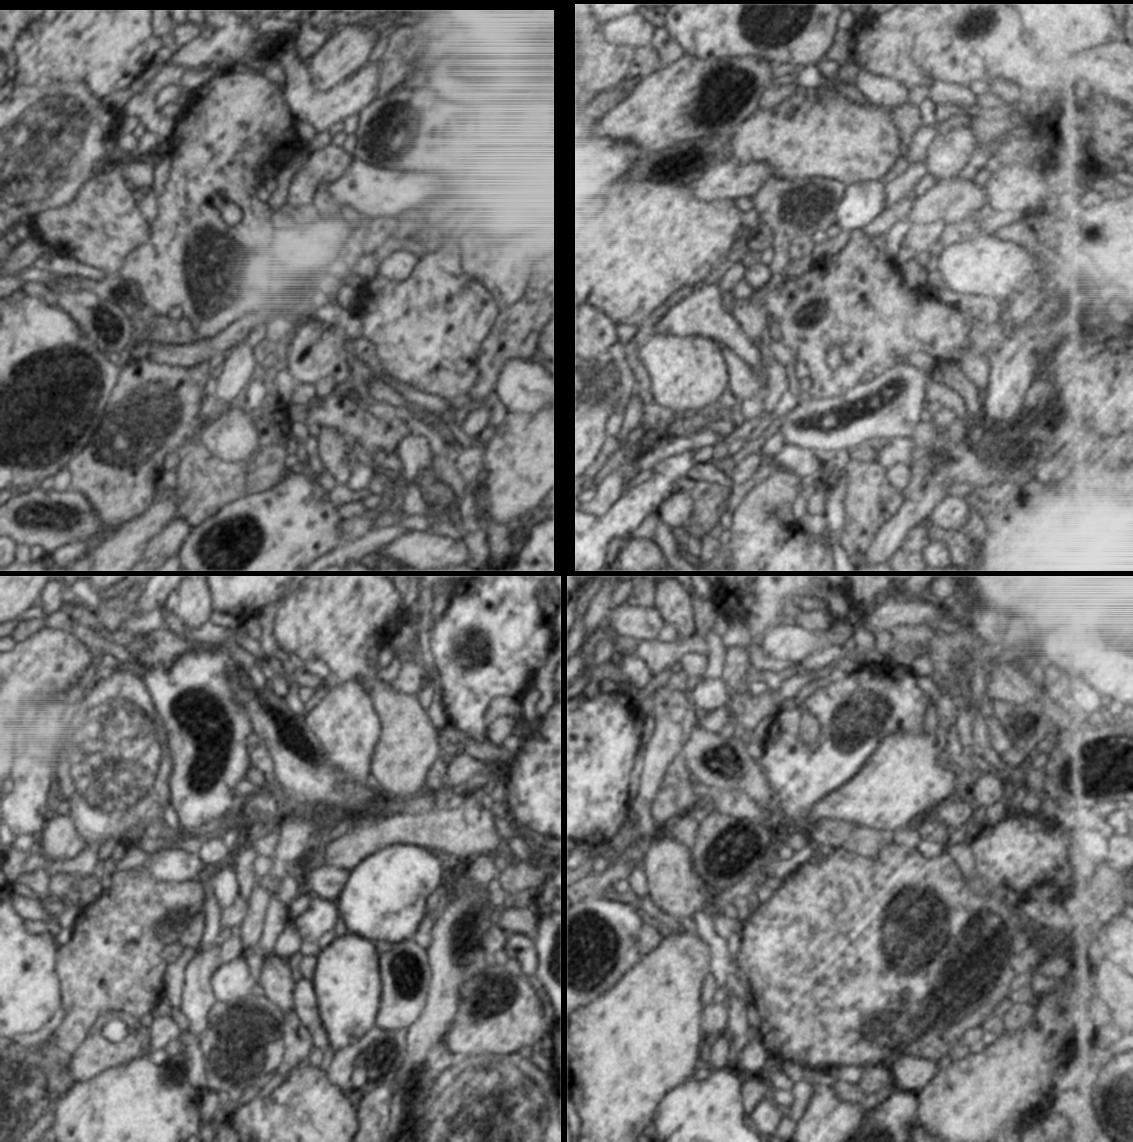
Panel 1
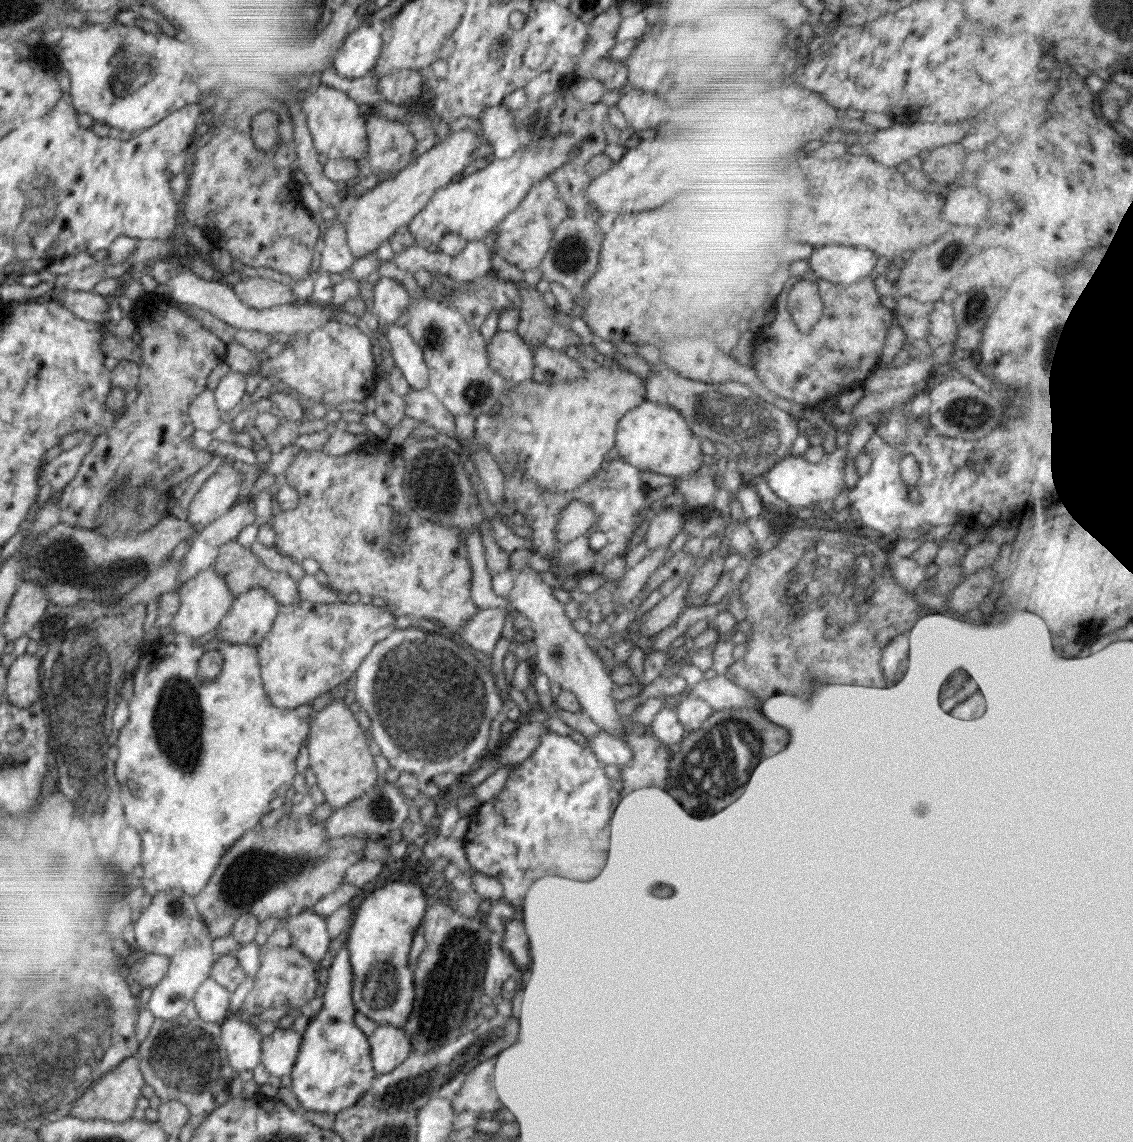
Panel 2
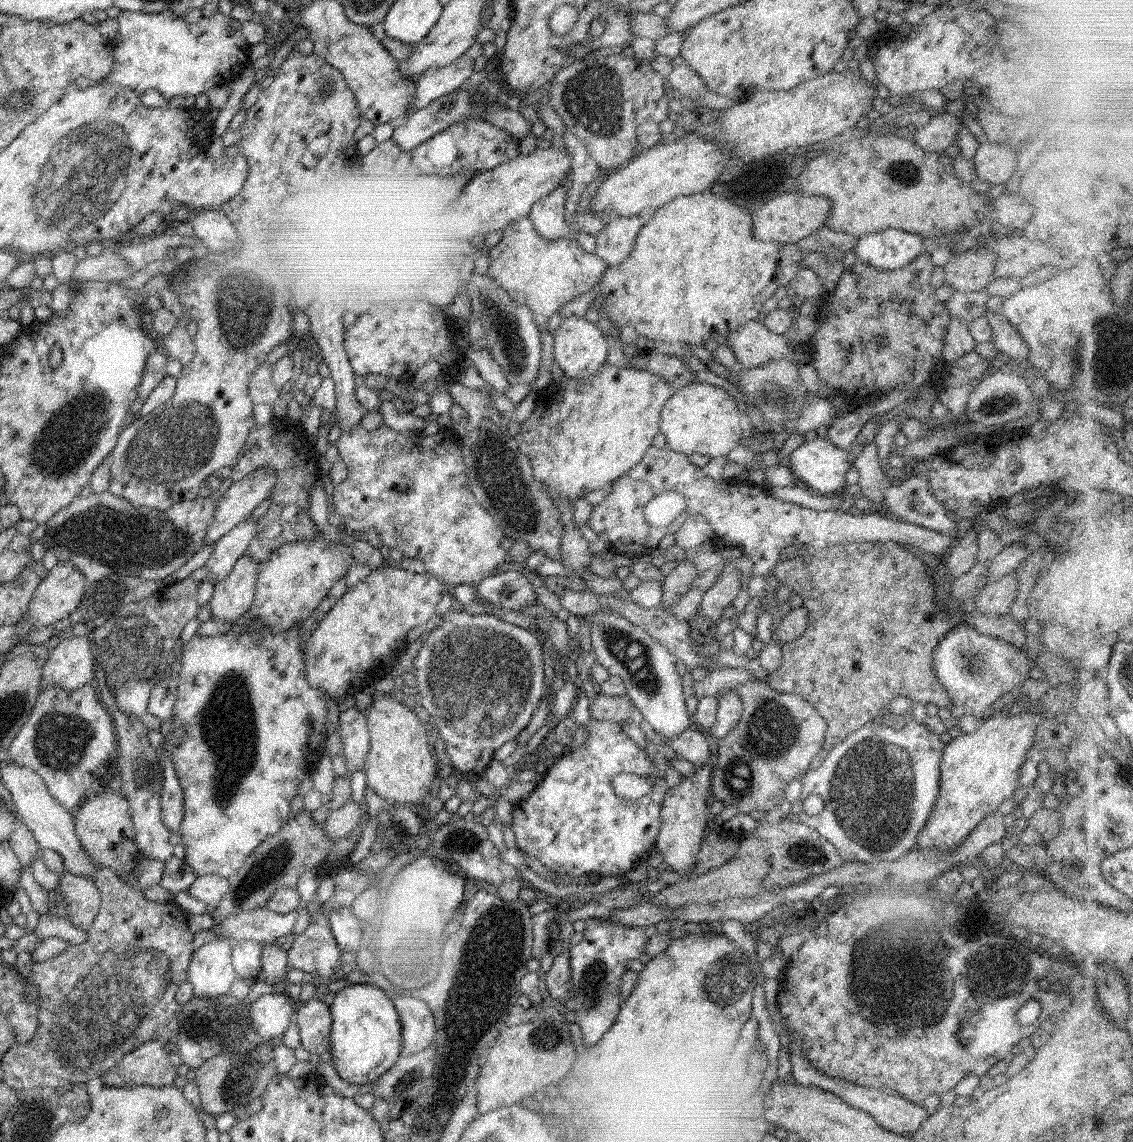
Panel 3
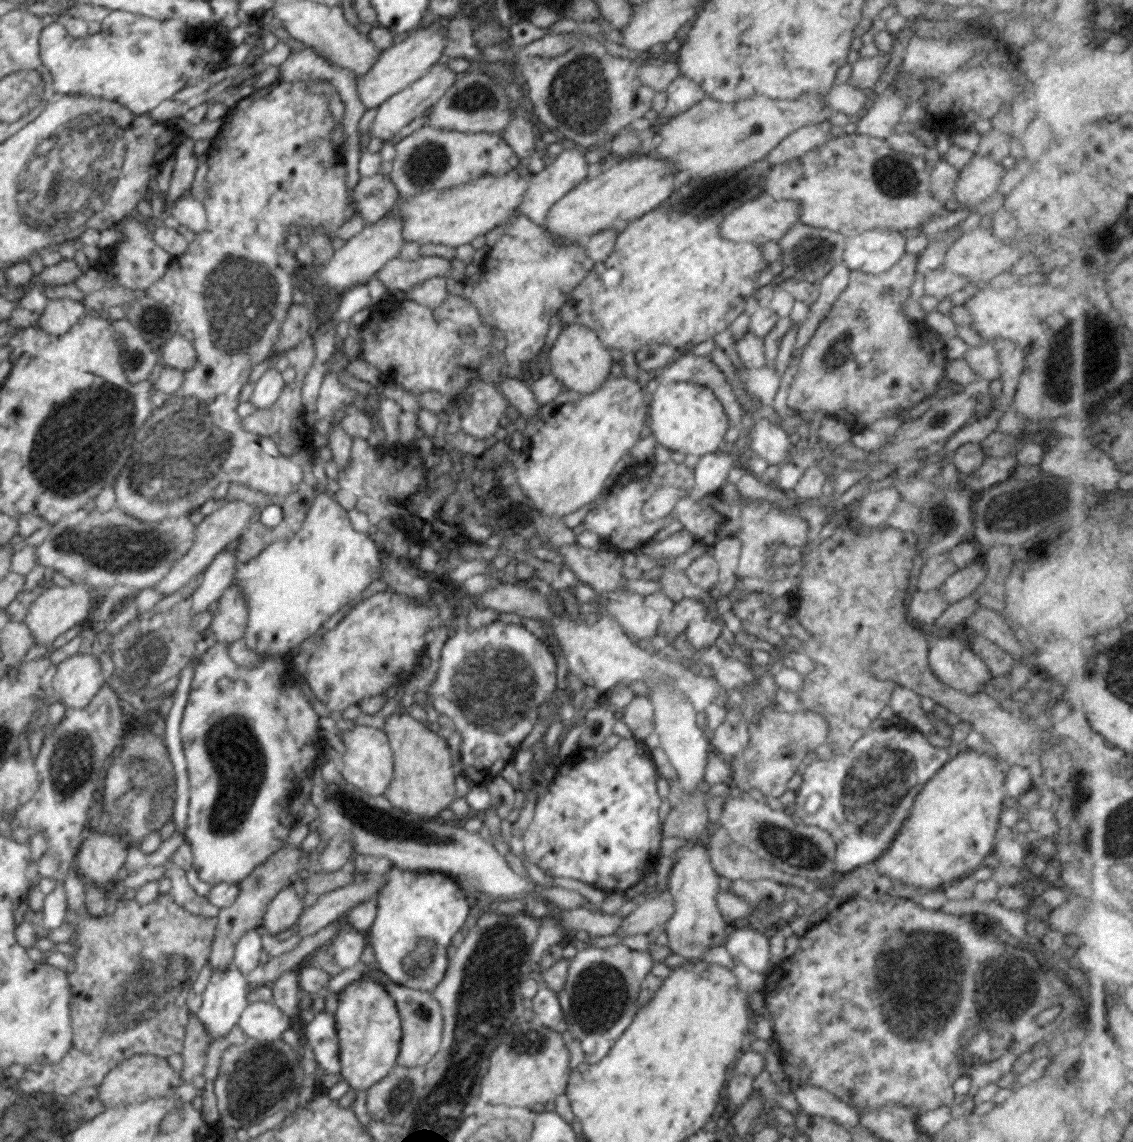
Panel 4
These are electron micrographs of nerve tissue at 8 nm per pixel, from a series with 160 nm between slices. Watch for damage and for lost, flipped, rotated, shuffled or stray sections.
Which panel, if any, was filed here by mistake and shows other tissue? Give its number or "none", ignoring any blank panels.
none

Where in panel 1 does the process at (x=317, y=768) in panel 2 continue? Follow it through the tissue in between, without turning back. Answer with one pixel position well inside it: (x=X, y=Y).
(x=409, y=744)

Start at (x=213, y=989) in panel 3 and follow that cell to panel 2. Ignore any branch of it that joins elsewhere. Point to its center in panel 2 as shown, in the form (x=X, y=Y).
(x=171, y=926)

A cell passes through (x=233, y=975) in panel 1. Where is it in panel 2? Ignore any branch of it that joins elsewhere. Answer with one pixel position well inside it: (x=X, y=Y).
(x=243, y=1042)

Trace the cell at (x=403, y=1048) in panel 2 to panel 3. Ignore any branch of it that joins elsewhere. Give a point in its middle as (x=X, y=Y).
(x=418, y=1022)

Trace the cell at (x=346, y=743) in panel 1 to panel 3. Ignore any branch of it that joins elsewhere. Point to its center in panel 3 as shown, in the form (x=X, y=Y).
(x=356, y=738)

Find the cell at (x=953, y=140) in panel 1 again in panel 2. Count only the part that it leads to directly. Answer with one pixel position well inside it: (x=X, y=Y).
(x=944, y=165)

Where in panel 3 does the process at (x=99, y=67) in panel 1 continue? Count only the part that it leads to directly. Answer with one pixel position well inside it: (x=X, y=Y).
(x=157, y=50)

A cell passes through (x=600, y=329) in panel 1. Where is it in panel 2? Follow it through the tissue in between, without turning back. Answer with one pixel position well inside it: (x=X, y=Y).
(x=507, y=353)

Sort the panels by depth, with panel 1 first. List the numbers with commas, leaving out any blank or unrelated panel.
1, 4, 3, 2

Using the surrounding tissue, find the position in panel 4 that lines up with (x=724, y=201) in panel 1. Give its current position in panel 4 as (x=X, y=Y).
(x=732, y=250)

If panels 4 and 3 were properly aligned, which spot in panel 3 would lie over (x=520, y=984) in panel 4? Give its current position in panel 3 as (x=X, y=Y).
(x=511, y=981)

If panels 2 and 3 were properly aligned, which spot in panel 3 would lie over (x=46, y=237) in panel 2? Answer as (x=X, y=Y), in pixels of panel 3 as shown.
(x=102, y=202)

